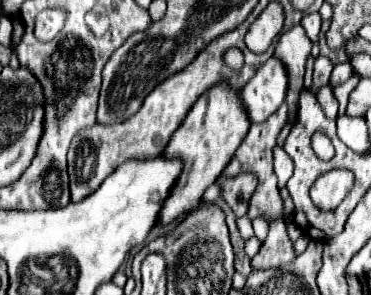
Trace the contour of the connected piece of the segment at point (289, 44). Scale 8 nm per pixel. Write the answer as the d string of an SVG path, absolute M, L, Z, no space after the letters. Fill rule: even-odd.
M292 27L290 31L282 33L278 39L278 47L274 51L274 57L286 61L286 69L290 69L290 89L286 95L286 103L290 105L290 123L282 129L277 137L277 145L283 146L292 128L292 117L298 111L298 95L304 89L304 73L306 73L306 61L312 51L312 41L306 37L302 27Z

